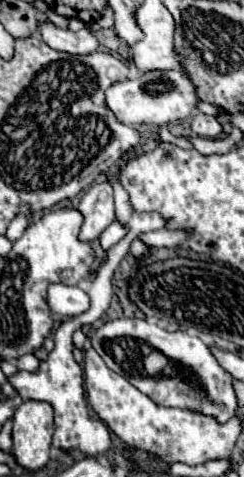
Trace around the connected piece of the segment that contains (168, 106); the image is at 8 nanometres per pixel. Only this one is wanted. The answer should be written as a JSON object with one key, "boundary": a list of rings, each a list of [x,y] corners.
{"boundary":[[[167,70],[167,72],[147,72],[141,78],[125,80],[113,84],[105,92],[105,104],[119,122],[125,122],[127,126],[141,126],[141,124],[153,124],[163,126],[173,120],[185,120],[189,112],[197,106],[197,94],[191,80],[181,70]]]}

